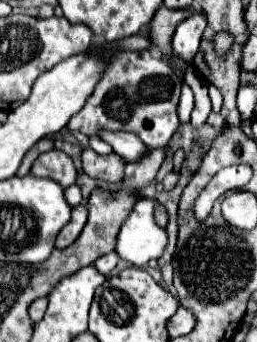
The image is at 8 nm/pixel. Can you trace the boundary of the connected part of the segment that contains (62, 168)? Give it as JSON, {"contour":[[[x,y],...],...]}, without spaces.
{"contour":[[[53,149],[49,153],[41,153],[35,159],[29,173],[35,177],[55,179],[63,189],[77,183],[77,167],[75,167],[73,159],[65,151],[59,151],[59,149]]]}

